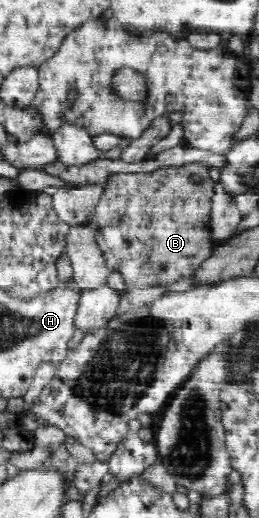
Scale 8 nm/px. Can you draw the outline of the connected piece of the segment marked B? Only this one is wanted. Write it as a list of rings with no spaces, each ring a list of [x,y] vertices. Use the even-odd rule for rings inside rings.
[[[191,162],[183,164],[181,166],[167,166],[160,167],[157,170],[151,171],[123,171],[113,170],[109,174],[103,176],[103,183],[101,183],[103,189],[103,198],[97,203],[94,208],[90,220],[87,224],[95,231],[96,241],[101,248],[101,251],[106,256],[109,272],[119,272],[123,282],[125,283],[126,290],[133,290],[133,288],[153,288],[153,286],[167,286],[167,284],[173,284],[181,280],[181,278],[189,278],[193,275],[193,272],[197,270],[197,266],[204,260],[207,260],[214,252],[212,245],[212,202],[215,194],[215,175],[214,171],[211,171],[205,163]],[[192,173],[198,173],[201,180],[198,183],[194,183],[189,180],[189,176]]]

